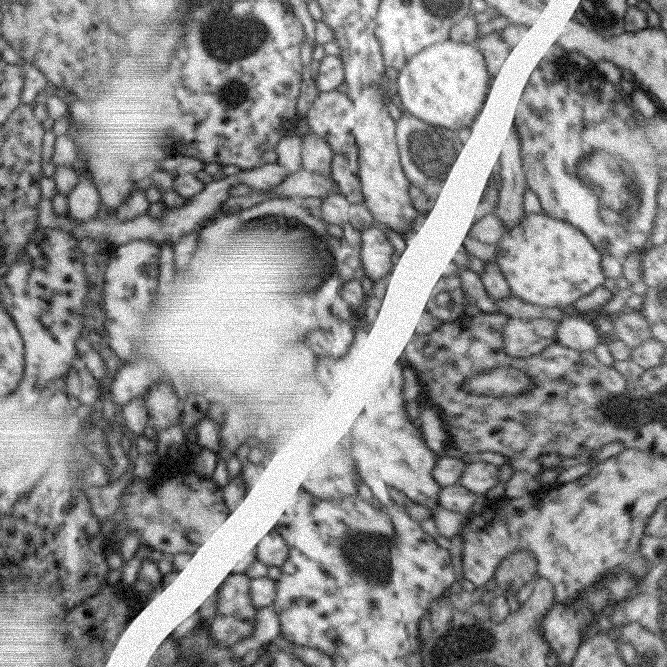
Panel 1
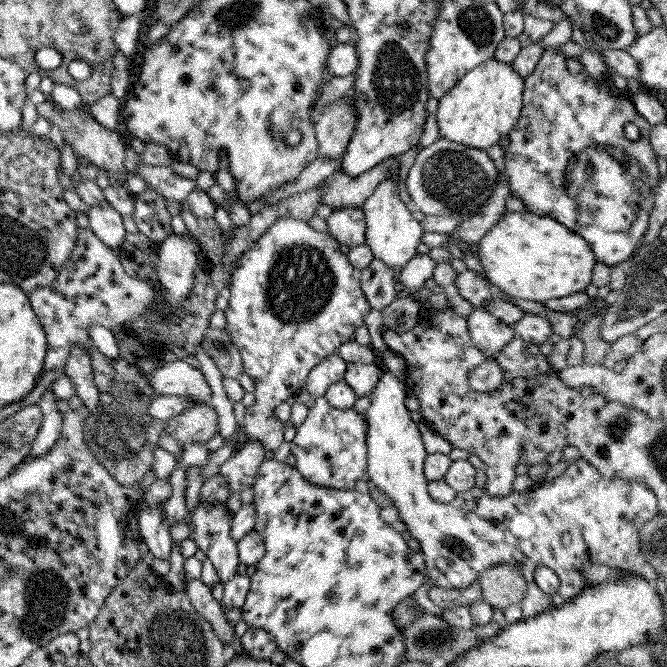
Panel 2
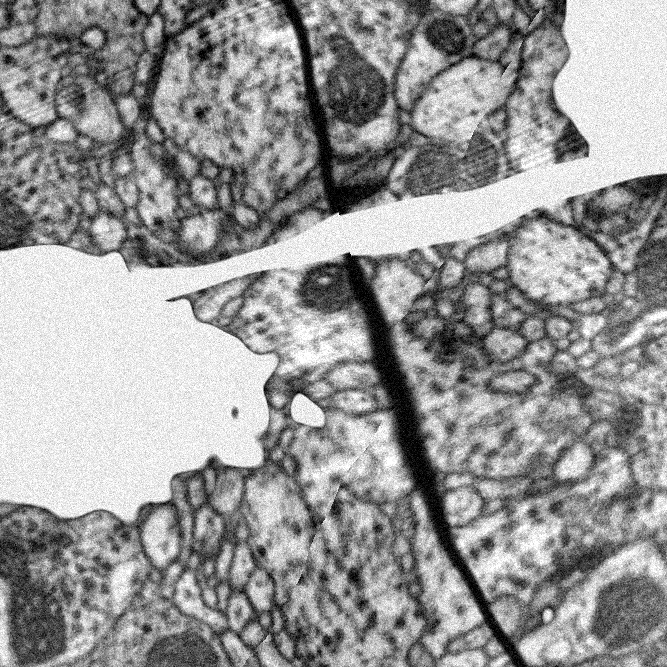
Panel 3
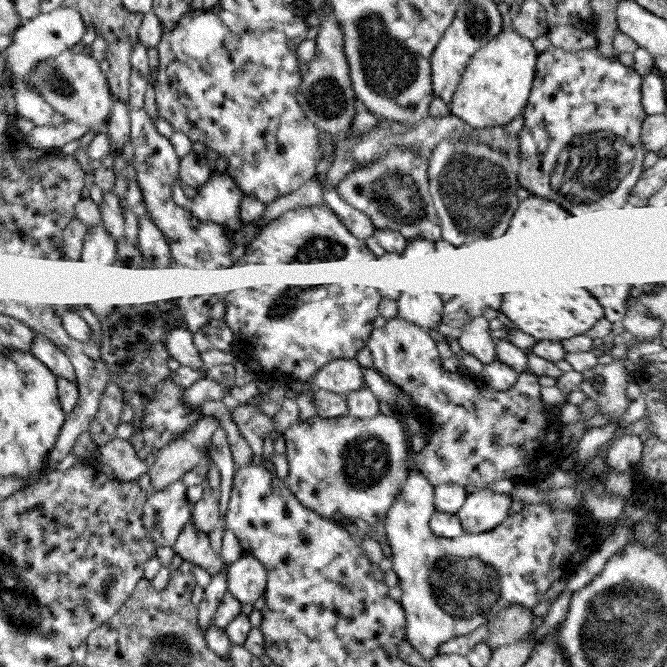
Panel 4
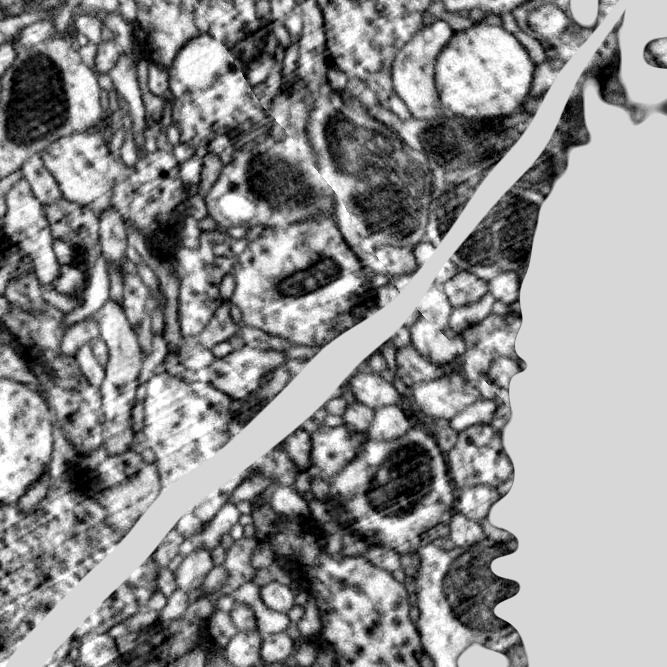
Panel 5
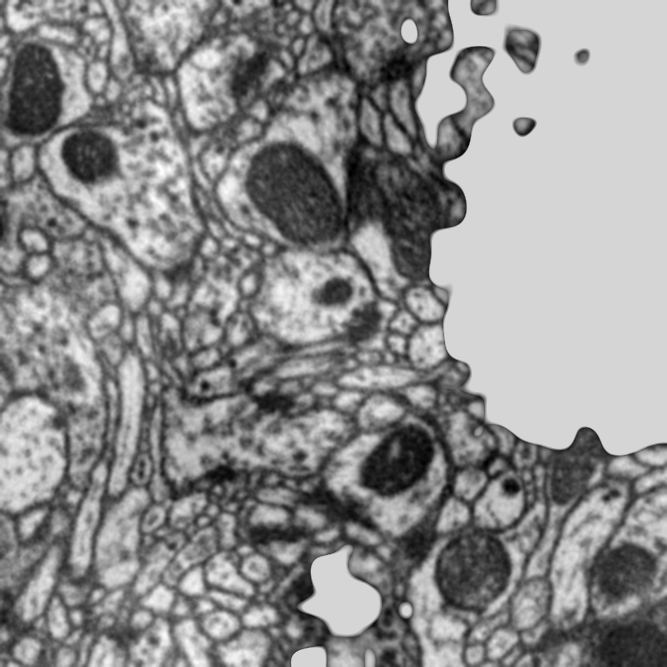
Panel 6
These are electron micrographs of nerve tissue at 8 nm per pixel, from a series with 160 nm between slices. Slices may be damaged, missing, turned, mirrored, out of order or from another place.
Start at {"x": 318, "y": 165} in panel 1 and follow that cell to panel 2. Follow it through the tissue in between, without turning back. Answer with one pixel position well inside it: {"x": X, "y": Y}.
{"x": 336, "y": 127}

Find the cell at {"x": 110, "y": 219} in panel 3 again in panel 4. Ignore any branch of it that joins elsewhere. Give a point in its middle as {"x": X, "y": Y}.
{"x": 99, "y": 251}

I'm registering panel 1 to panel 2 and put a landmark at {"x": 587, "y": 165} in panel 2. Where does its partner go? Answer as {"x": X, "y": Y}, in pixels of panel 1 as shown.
{"x": 588, "y": 163}

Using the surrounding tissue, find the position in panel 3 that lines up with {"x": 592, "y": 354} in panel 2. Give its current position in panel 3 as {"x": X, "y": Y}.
{"x": 615, "y": 348}

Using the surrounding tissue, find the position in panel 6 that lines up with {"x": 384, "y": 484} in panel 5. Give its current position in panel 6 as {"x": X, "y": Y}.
{"x": 372, "y": 461}

